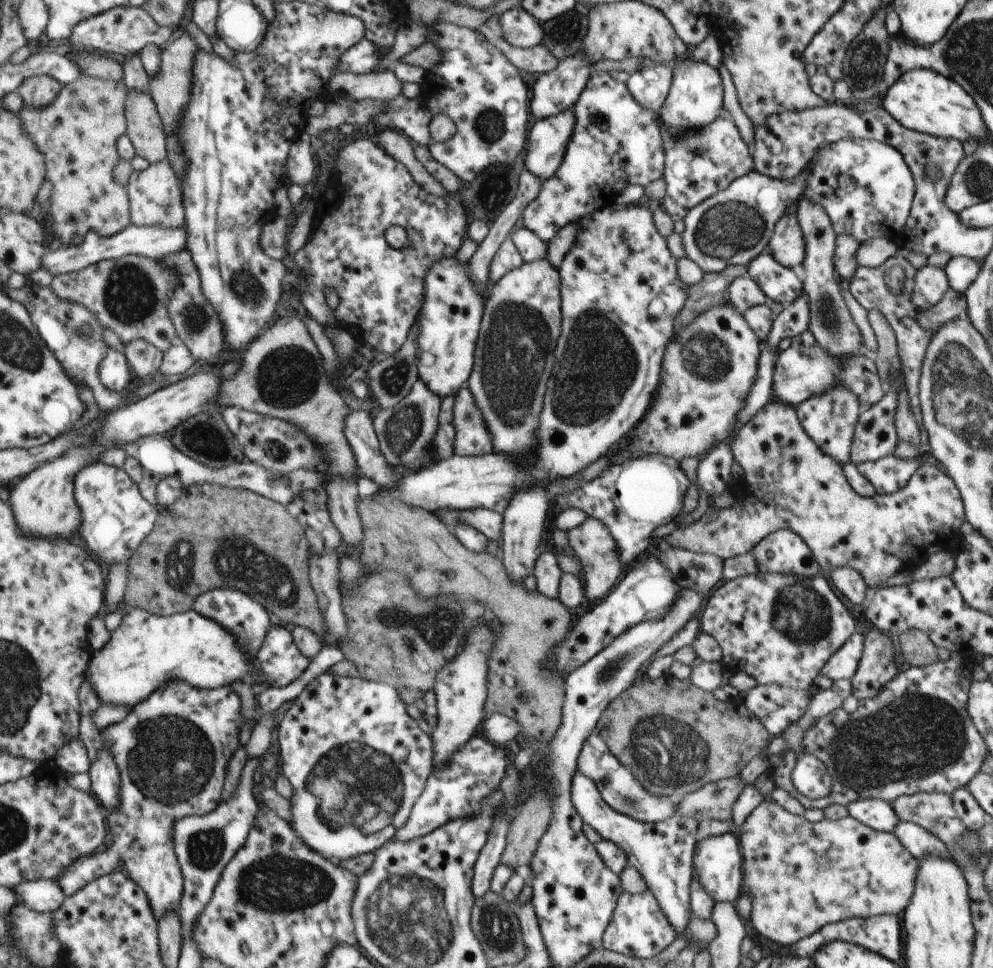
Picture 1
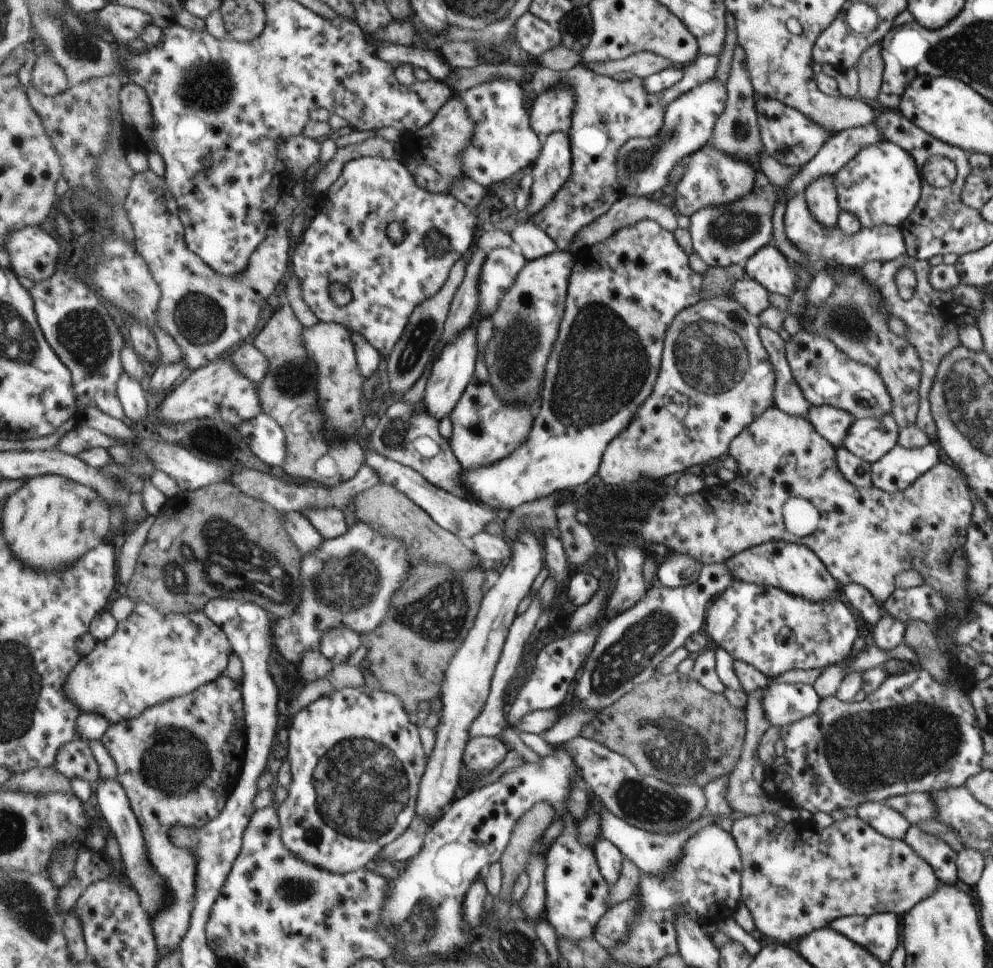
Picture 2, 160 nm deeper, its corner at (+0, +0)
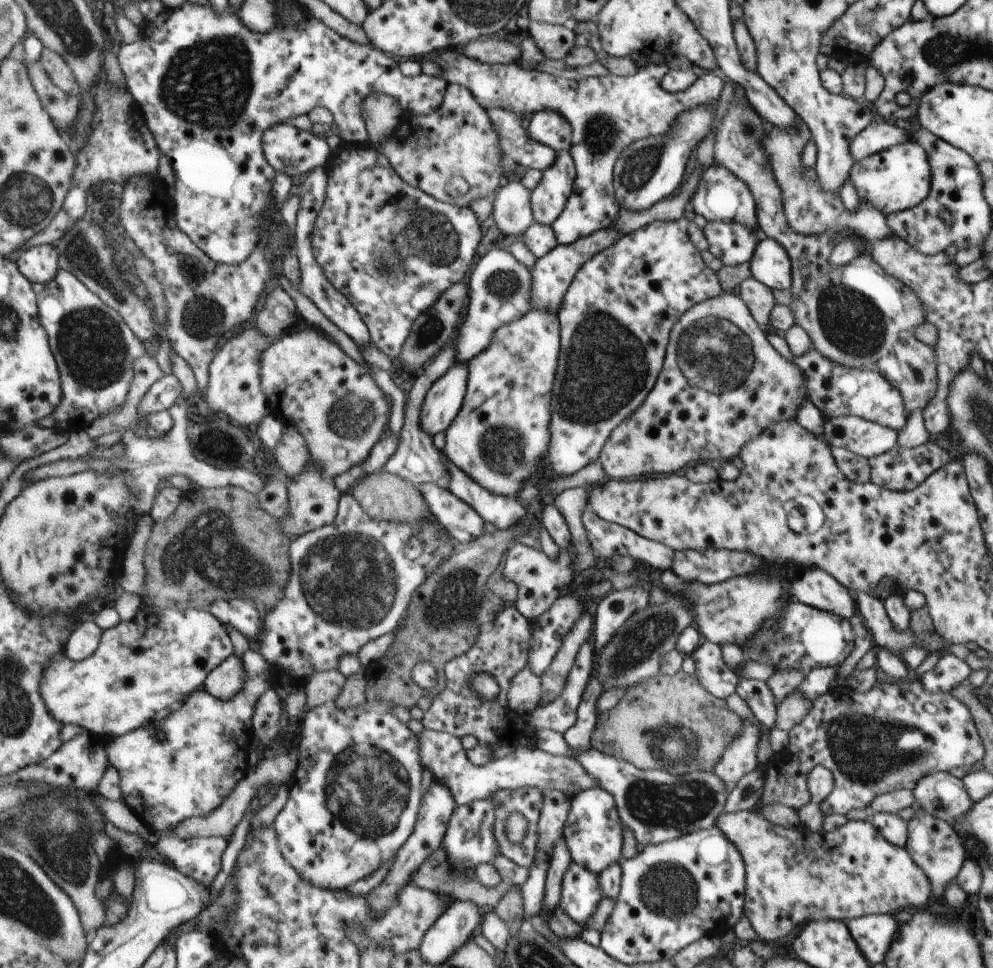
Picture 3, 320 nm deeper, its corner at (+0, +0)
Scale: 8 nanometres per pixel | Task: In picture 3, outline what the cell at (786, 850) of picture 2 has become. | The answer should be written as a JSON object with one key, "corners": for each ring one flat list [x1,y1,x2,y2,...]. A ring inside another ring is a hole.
{"corners":[[754,809,722,814,716,824,743,858,743,915,760,941,787,938,795,926,811,920,850,921,869,914,897,914,908,906,929,904,934,894,930,880,909,852,887,842,869,821,847,821,831,832,810,832,799,823,793,828,775,826]]}

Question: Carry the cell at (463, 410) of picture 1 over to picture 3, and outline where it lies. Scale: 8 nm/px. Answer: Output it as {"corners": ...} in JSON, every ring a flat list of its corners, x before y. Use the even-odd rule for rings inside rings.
{"corners":[[530,310,522,318,503,324,495,332,491,346,468,363,468,392,462,410,446,431,444,452,455,466,493,494,515,496,547,452,549,402,557,356,557,314]]}

